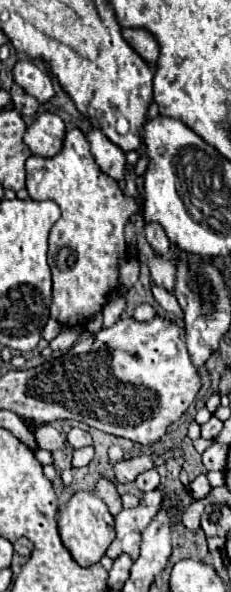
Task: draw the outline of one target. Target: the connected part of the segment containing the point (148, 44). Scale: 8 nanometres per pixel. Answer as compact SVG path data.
M125 29L123 31L123 39L131 45L131 49L143 59L147 61L151 67L157 63L159 57L159 45L153 39L151 33L147 33L145 29Z

